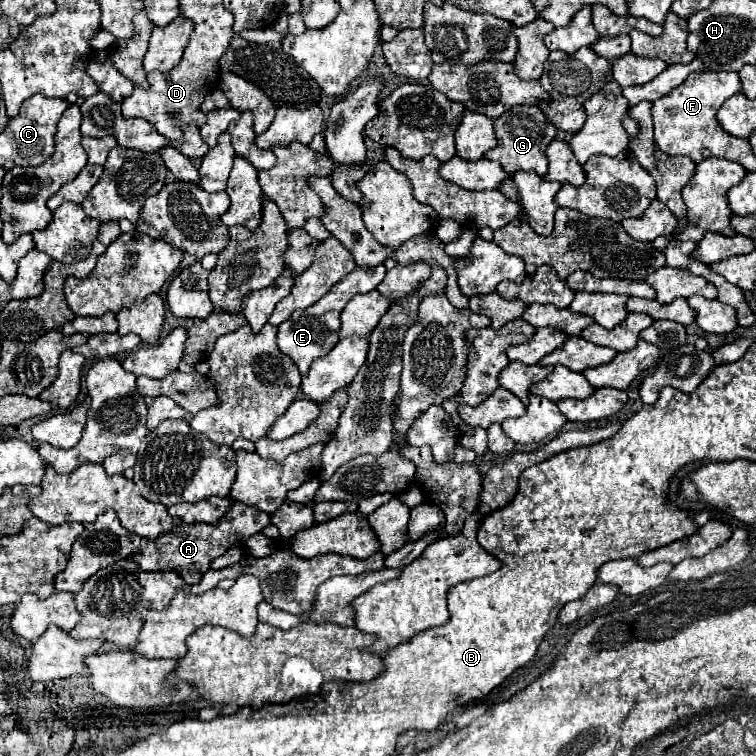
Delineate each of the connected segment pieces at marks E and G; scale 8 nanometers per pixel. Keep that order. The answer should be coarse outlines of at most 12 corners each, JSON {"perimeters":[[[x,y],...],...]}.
{"perimeters":[[[357,266],[317,304],[293,312],[277,346],[305,376],[337,344],[339,314],[385,278]],[[513,106],[485,158],[507,174],[547,172],[557,128],[539,106]]]}

